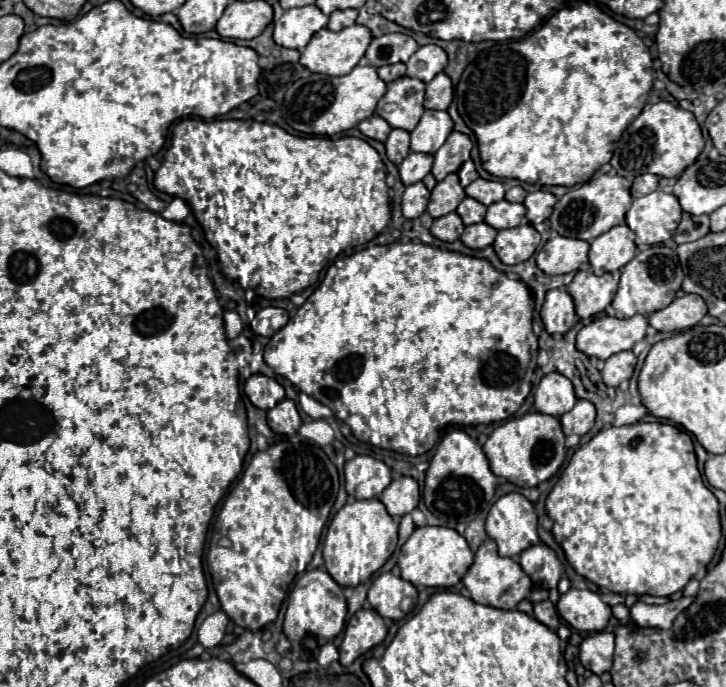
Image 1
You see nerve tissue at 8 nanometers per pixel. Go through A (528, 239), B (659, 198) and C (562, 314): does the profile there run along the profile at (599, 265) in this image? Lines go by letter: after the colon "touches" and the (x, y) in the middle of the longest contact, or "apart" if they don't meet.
A: apart
B: touches (633, 233)
C: apart

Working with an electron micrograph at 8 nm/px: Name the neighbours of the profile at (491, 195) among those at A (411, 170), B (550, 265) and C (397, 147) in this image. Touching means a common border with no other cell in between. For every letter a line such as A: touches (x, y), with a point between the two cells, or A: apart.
A: apart
B: apart
C: apart

